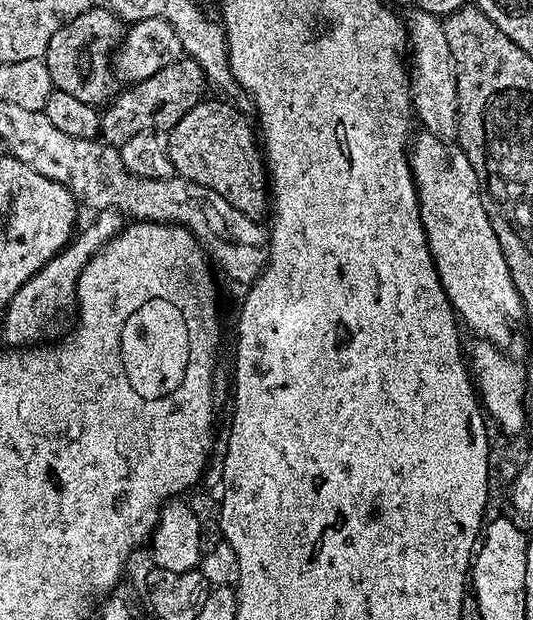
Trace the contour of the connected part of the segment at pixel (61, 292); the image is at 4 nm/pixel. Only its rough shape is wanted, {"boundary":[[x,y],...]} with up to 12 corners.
{"boundary":[[101,209],[4,309],[9,347],[43,341],[81,270],[124,225]]}

